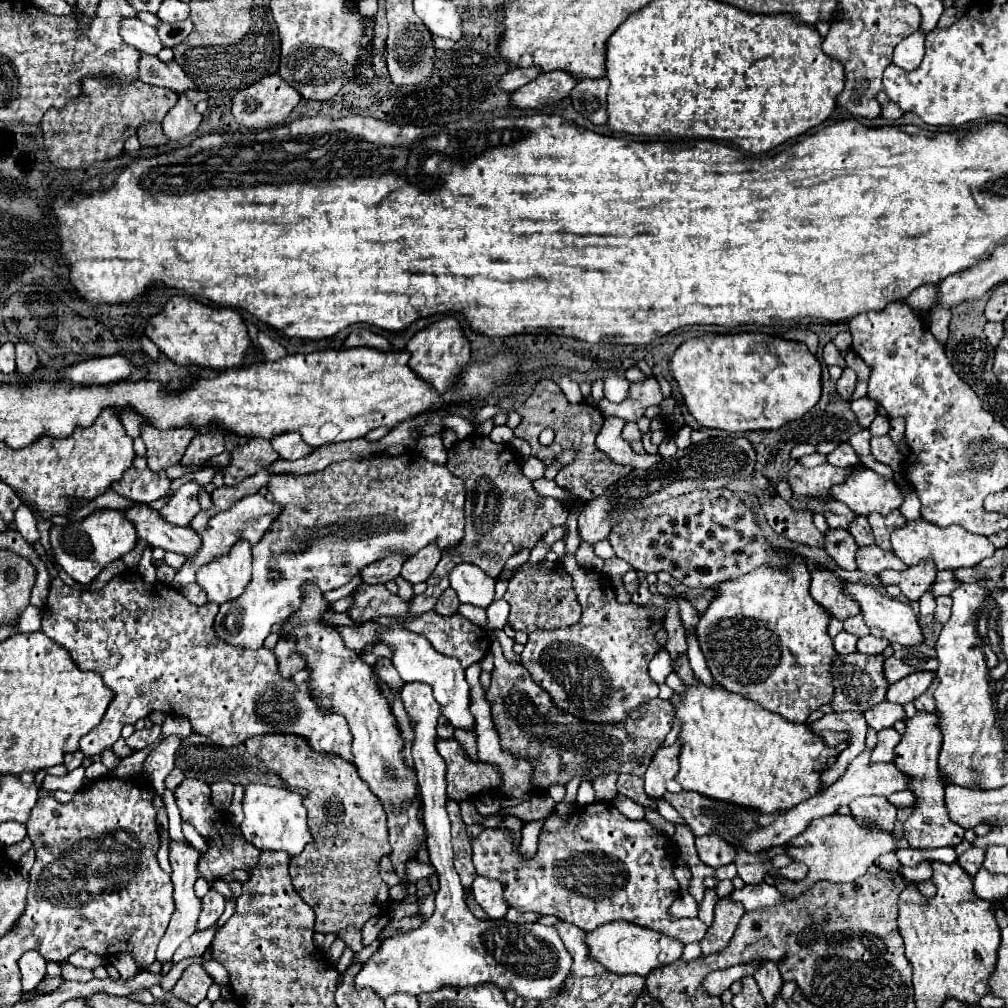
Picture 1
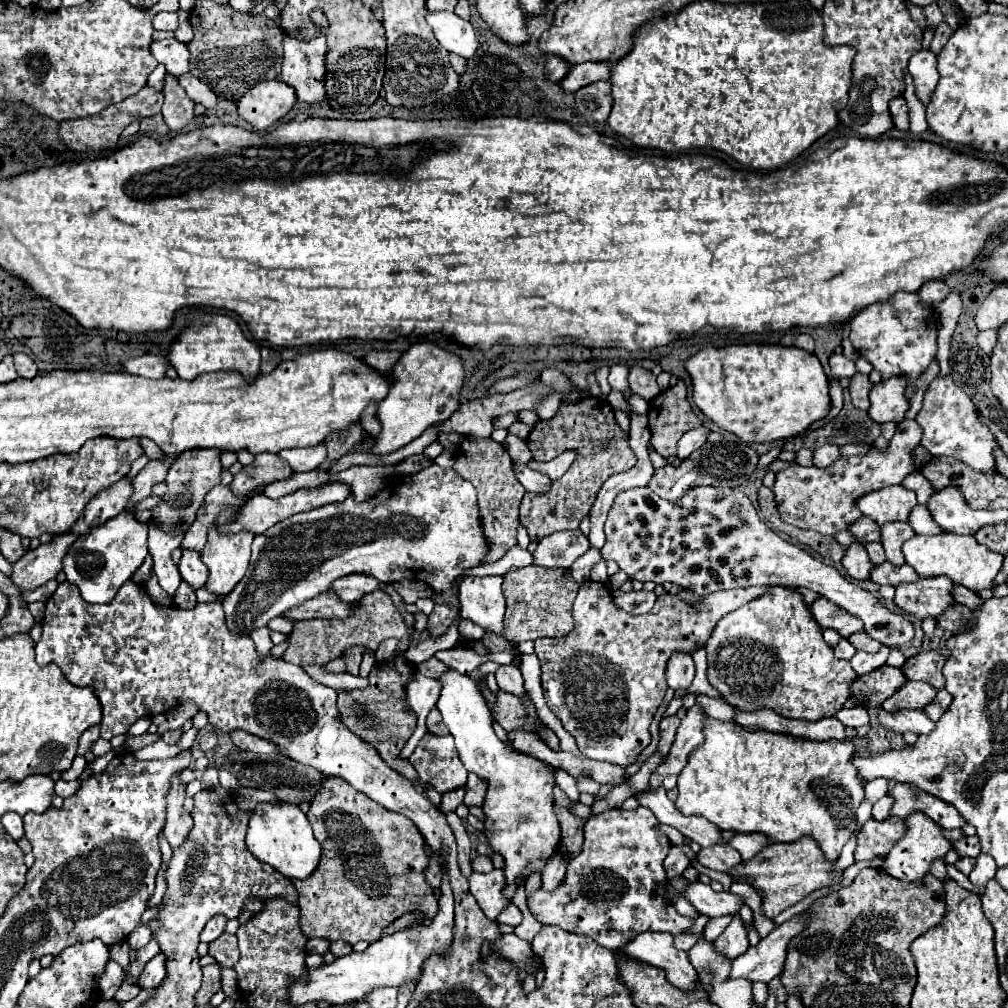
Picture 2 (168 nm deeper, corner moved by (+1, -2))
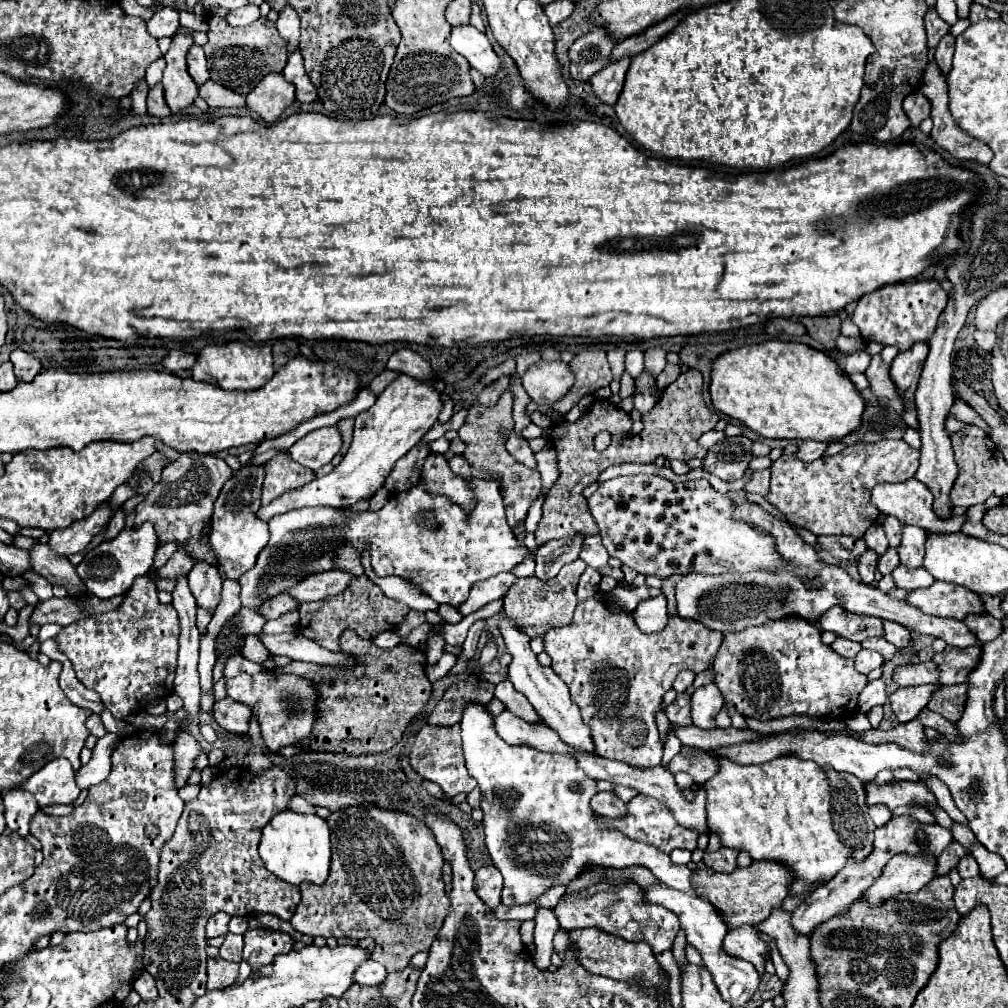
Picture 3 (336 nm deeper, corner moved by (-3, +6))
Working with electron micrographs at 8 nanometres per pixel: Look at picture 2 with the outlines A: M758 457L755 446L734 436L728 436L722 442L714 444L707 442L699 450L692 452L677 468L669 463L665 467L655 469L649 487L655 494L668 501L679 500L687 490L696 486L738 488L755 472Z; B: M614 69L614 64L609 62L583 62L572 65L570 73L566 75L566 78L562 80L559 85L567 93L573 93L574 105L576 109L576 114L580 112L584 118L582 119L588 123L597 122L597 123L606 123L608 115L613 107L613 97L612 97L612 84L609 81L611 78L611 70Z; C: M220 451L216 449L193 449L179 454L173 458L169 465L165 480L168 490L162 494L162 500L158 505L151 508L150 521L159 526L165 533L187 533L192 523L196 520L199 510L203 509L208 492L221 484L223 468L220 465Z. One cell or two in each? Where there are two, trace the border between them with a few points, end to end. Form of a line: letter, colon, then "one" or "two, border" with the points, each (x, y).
A: one
B: two, border (608, 81), (593, 81), (583, 85), (573, 93)
C: one

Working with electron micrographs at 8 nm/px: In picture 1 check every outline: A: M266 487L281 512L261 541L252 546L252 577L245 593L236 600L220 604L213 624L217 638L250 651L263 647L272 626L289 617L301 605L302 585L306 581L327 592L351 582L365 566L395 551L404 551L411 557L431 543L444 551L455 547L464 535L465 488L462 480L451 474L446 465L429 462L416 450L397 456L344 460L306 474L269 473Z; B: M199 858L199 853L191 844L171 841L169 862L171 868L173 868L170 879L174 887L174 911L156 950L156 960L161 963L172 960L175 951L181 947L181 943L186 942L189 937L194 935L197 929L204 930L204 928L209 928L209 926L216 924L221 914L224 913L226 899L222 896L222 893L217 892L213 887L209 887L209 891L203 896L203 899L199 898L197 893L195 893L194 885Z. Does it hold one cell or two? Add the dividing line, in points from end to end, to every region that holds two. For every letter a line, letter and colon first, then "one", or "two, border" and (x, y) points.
A: one
B: two, border (202, 899), (202, 910), (197, 921), (198, 928)

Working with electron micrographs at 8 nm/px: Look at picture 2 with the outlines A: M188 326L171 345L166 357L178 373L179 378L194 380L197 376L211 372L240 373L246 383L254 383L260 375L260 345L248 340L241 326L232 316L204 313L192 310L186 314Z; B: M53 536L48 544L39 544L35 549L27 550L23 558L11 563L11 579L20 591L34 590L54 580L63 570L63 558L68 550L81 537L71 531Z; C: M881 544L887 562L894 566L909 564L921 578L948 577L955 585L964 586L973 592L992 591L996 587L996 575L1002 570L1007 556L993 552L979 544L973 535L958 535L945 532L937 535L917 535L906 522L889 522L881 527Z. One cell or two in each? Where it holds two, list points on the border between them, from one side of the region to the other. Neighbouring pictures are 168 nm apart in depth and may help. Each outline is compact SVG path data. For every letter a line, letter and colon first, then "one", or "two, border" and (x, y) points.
A: one
B: one
C: two, border (917, 535), (908, 539), (901, 547), (905, 563)

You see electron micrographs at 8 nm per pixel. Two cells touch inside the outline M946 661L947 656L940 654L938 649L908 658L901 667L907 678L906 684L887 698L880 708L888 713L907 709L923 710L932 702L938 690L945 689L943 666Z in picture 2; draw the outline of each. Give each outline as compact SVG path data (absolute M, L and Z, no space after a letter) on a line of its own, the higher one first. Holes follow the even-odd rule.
M937 650L922 652L913 658L908 658L901 667L907 681L922 681L934 687L936 691L945 689L945 677L943 666L947 661L947 656L940 654Z
M906 681L904 687L896 690L892 697L887 698L881 705L881 709L888 713L896 713L897 710L923 710L936 696L937 691L928 683L922 681Z

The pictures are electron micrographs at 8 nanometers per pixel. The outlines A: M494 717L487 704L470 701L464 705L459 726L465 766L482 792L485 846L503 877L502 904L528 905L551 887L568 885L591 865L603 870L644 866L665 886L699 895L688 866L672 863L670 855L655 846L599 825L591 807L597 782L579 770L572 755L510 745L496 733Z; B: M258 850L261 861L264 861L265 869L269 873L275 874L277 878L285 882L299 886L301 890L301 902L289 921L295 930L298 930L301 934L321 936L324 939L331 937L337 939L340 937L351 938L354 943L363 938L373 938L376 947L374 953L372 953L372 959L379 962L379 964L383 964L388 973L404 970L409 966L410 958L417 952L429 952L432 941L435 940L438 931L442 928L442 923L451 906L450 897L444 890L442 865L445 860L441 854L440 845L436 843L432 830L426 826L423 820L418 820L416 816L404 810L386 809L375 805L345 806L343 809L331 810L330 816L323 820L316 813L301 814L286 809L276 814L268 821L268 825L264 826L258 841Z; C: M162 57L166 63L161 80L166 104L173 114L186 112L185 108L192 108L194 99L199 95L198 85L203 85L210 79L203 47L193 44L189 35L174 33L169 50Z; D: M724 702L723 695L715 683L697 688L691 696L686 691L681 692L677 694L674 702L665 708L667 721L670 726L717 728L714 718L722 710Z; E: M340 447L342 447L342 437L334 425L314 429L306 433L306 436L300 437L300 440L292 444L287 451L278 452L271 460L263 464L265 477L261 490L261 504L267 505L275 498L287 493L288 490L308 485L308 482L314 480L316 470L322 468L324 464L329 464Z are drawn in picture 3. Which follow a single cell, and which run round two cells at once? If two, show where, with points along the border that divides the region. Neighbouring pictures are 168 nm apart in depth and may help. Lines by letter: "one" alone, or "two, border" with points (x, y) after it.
A: one
B: two, border (325, 820), (330, 835), (330, 869), (326, 880), (322, 884), (304, 881), (298, 885)
C: two, border (193, 44), (186, 53), (186, 68), (197, 85)
D: two, border (691, 696), (689, 699), (689, 716), (692, 724)
E: two, border (287, 451), (293, 459), (314, 472)

